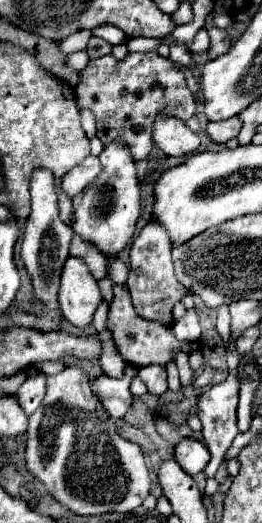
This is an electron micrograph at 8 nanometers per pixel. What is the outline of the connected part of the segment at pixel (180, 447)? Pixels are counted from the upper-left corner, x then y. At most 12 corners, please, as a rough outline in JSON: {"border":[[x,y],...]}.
{"border":[[181,438],[173,450],[177,464],[199,474],[209,450],[195,438]]}

